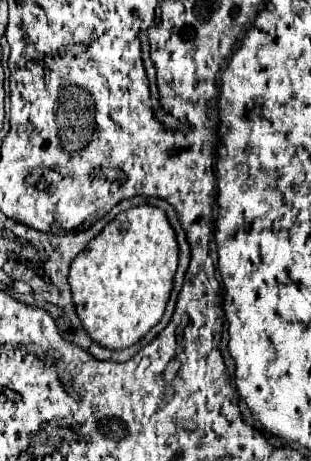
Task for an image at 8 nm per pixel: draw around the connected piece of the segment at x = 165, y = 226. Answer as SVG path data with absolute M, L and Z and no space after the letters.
M137 206L117 214L99 236L95 236L87 250L81 252L69 272L69 286L73 294L73 304L77 308L77 316L81 318L89 336L109 348L109 350L123 350L139 342L165 314L175 272L179 266L179 244L175 230L171 228L167 214L155 206Z

